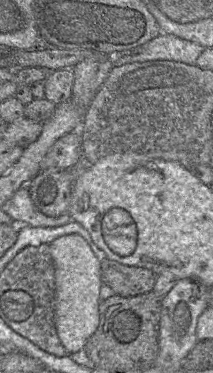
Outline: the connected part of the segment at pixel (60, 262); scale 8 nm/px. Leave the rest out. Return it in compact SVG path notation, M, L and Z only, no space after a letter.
M76 233L56 238L50 243L50 252L55 268L55 327L62 345L71 354L84 348L99 324L101 262Z

